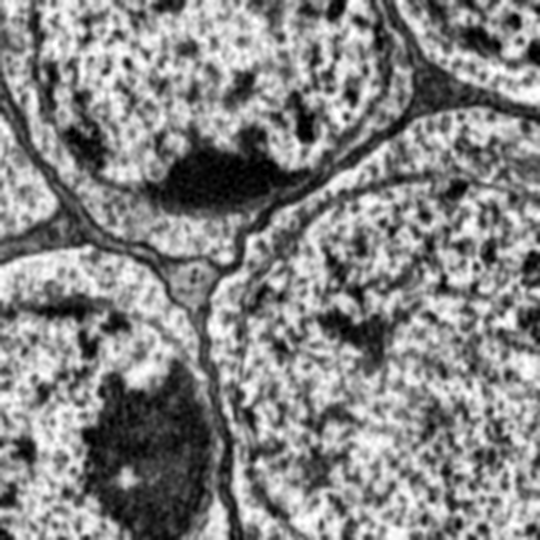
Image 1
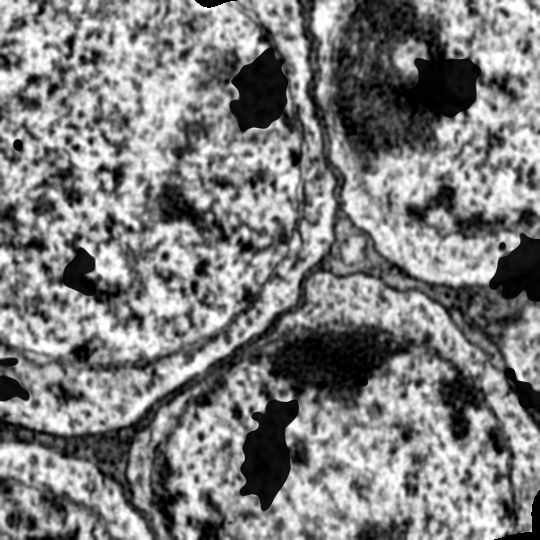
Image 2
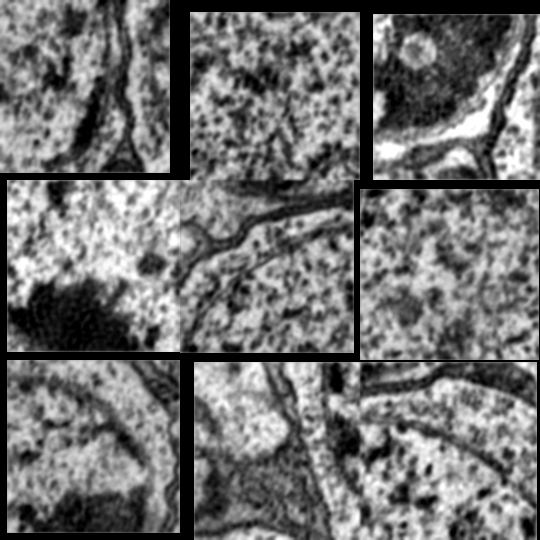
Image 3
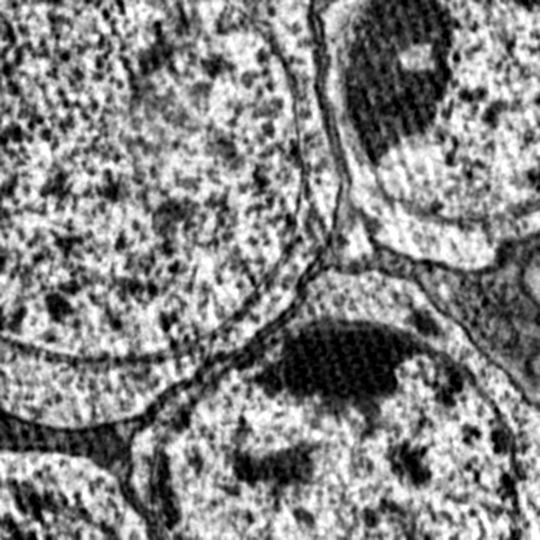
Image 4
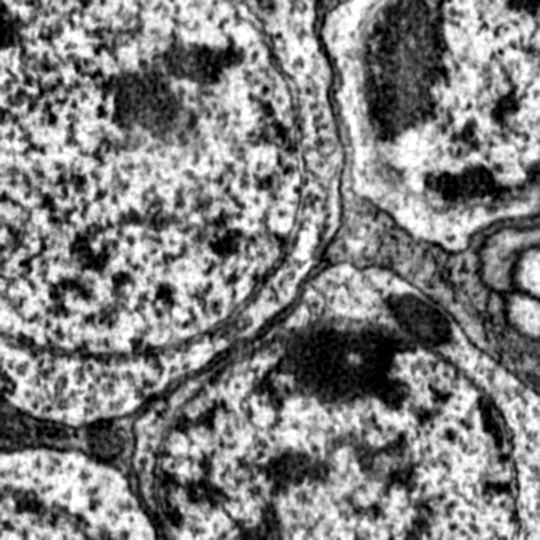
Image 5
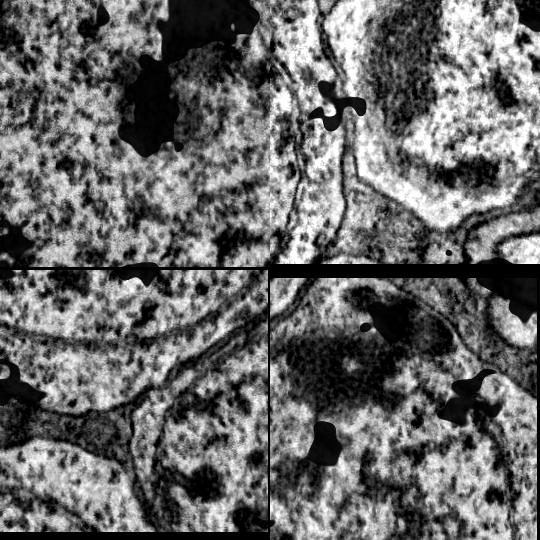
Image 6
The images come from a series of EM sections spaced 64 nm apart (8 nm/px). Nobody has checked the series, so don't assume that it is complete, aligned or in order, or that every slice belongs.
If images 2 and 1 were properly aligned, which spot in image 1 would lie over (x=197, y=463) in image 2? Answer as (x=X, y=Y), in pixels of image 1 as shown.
(x=347, y=78)

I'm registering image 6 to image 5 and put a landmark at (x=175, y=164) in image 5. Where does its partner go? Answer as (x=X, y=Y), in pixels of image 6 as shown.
(x=175, y=161)

